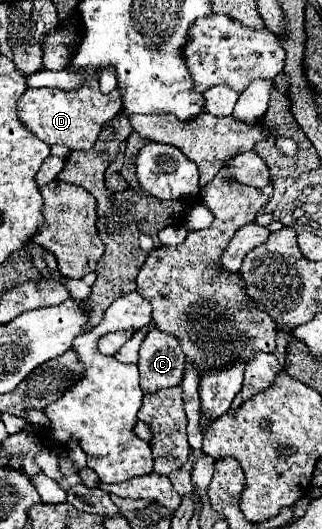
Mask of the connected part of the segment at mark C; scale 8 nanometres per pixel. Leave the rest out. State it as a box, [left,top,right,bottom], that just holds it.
[139,328,185,394]

